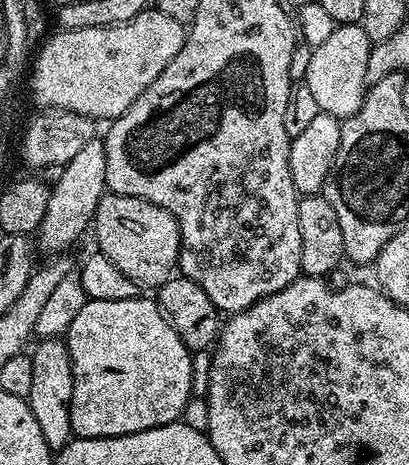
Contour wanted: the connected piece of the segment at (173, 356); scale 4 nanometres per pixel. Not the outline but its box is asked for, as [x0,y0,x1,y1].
[66,297,193,439]

